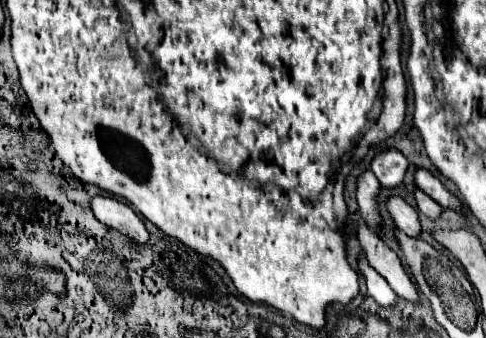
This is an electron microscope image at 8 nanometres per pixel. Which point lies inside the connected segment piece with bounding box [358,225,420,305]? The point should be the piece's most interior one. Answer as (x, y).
(380, 256)

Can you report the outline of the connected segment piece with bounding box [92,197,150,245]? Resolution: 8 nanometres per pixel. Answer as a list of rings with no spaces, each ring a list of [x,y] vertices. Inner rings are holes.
[[[94,197],[92,199],[92,211],[100,223],[124,233],[134,243],[140,243],[140,245],[148,243],[150,233],[148,233],[146,225],[132,211],[132,207],[126,205],[124,201],[112,199],[112,197]]]

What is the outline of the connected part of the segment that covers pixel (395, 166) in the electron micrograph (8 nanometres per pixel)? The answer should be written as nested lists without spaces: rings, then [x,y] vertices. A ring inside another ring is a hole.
[[[390,149],[386,153],[376,155],[370,165],[372,173],[382,183],[382,187],[398,187],[404,181],[408,167],[410,167],[408,159],[396,149]]]

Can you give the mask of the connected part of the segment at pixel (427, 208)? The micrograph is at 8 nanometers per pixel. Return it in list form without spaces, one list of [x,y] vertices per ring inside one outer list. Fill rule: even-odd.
[[[416,191],[414,197],[416,197],[416,201],[418,201],[418,209],[420,209],[420,213],[424,213],[426,217],[430,217],[430,219],[438,219],[438,217],[442,215],[442,207],[440,207],[432,197],[424,195],[424,191]]]

